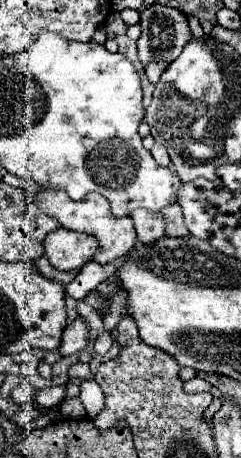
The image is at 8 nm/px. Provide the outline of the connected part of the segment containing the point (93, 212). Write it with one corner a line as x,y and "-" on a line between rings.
26,190
26,200
32,202
34,206
38,206
44,214
56,218
64,228
92,234
100,244
98,252
92,256
92,260
98,264
108,264
108,262
114,262
118,258
124,258
134,248
136,230
134,230
132,218
130,216
116,218
108,206
108,200
104,200
100,194
88,194
84,200
74,202
68,198
68,194
64,194
60,190
40,190
40,192

